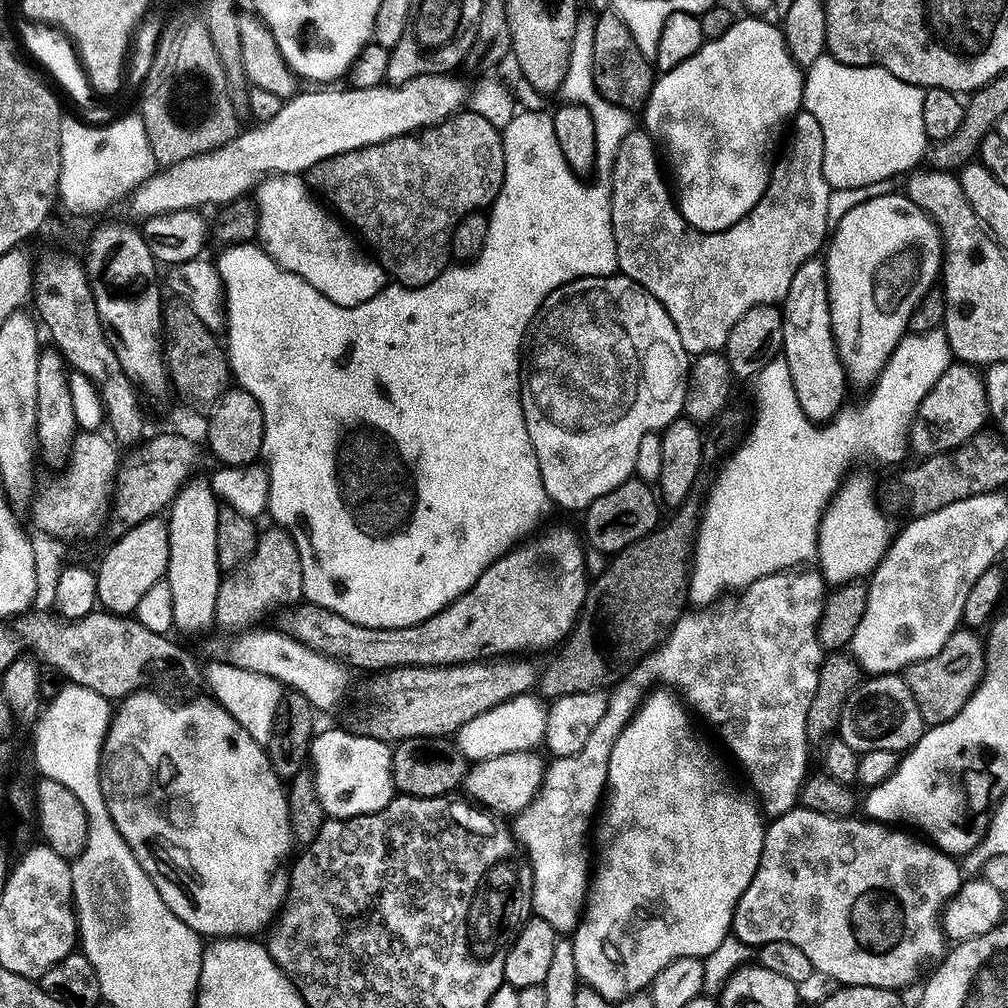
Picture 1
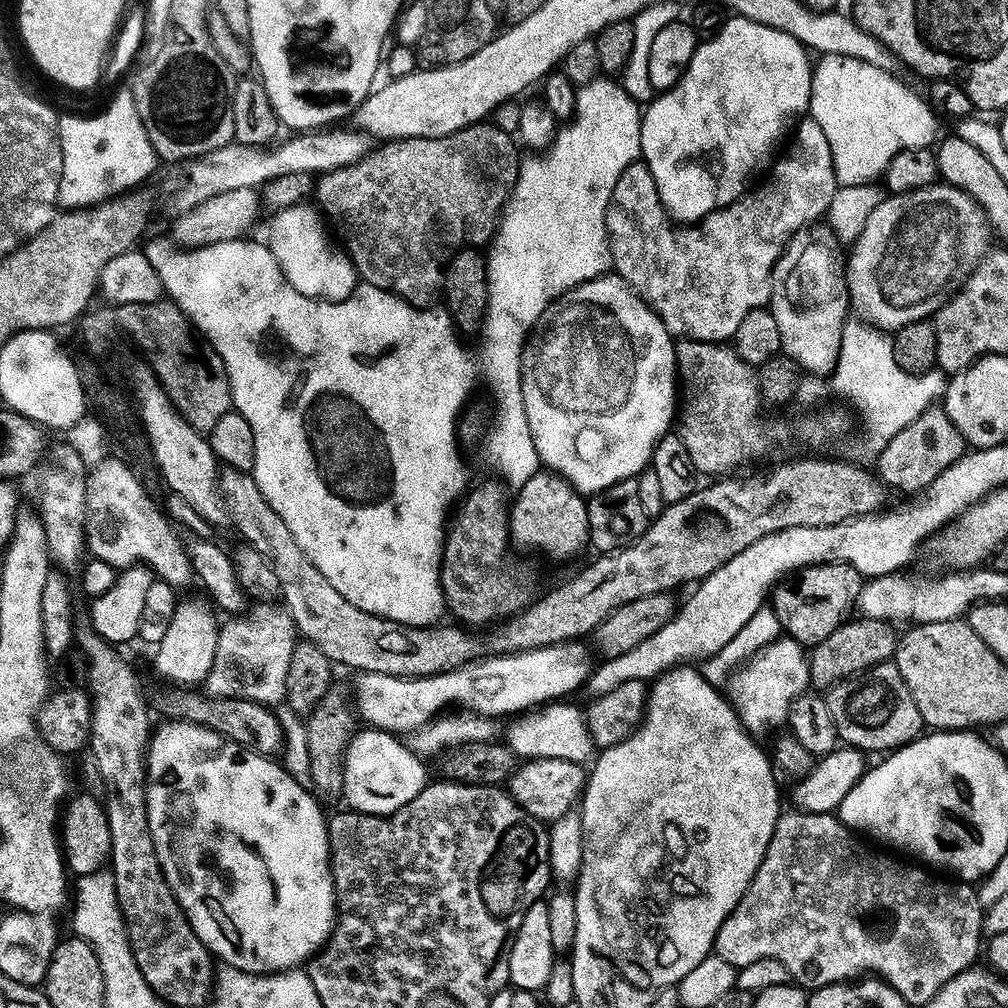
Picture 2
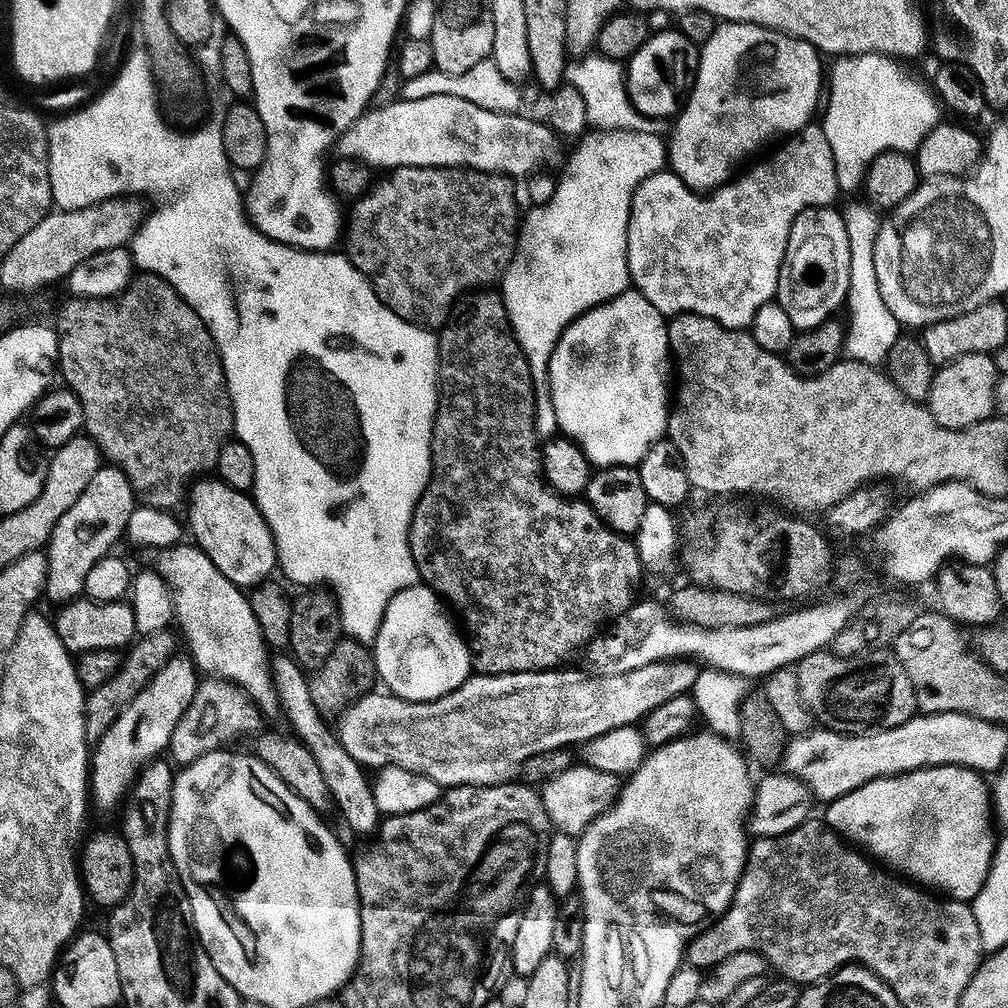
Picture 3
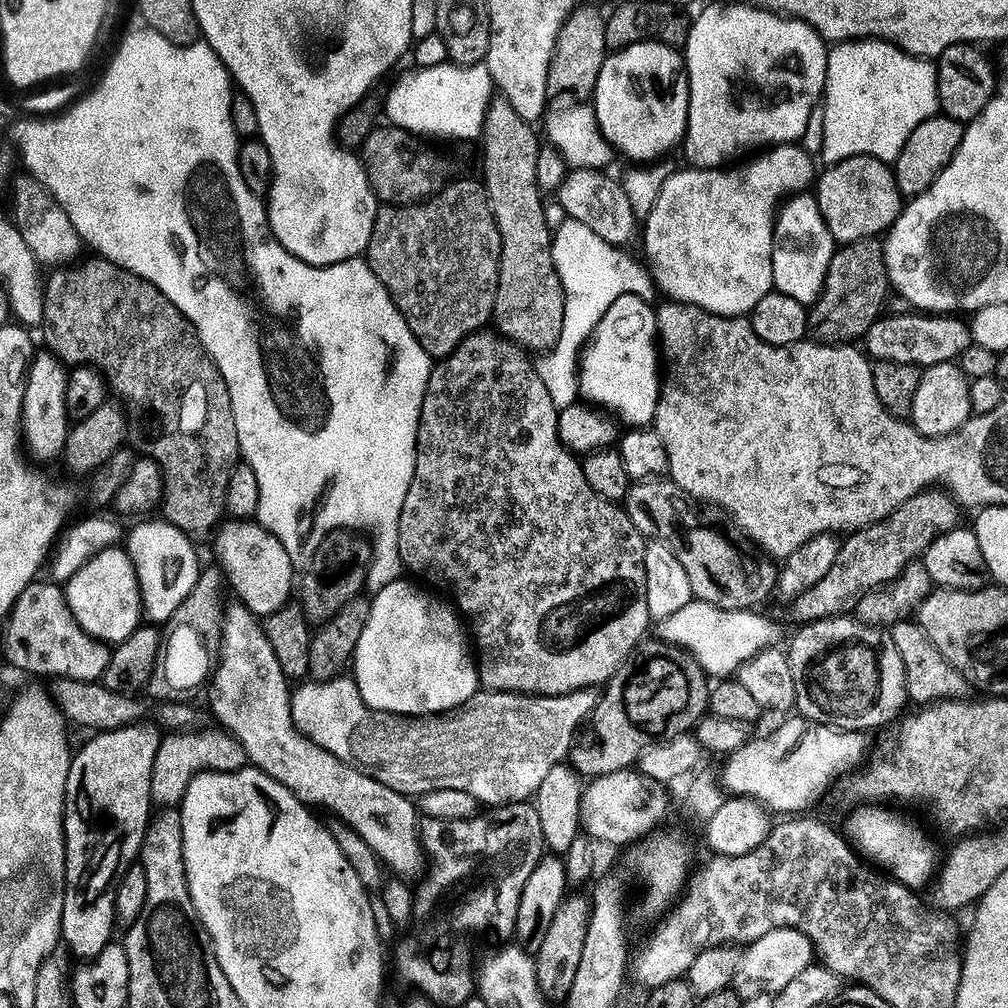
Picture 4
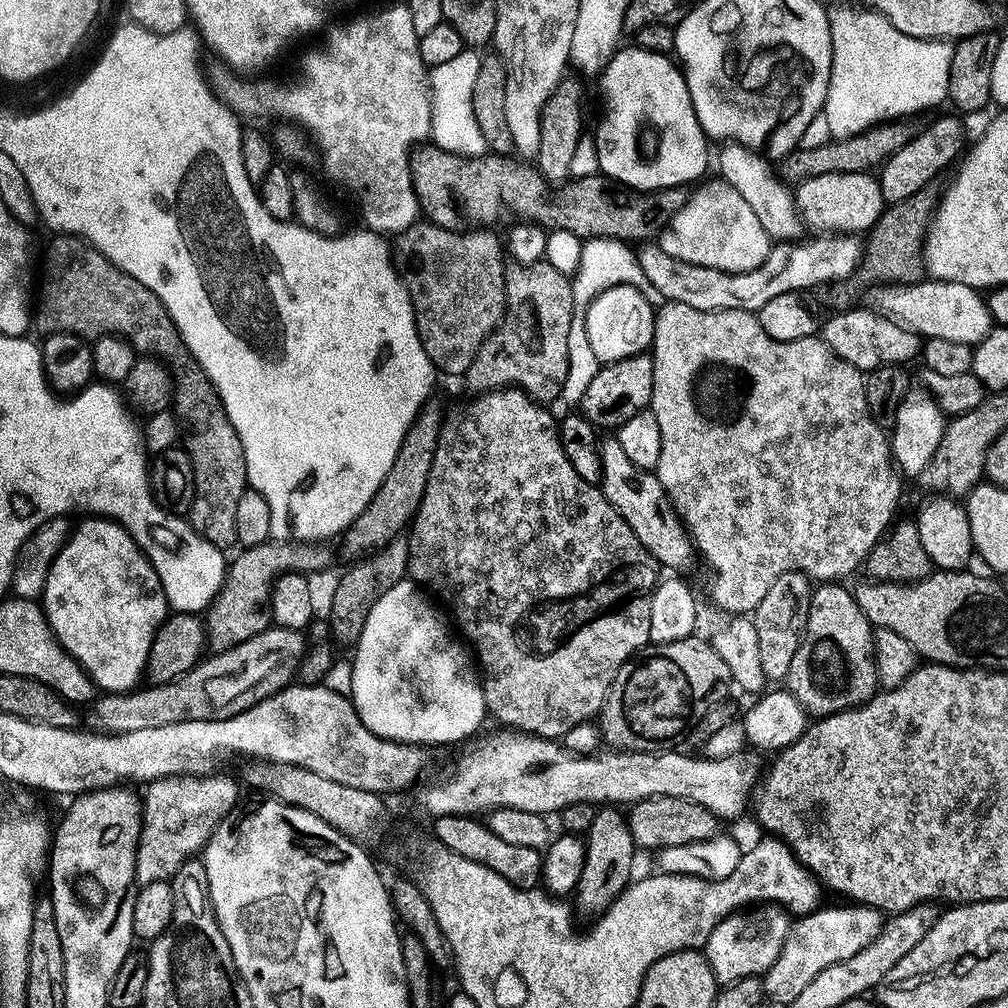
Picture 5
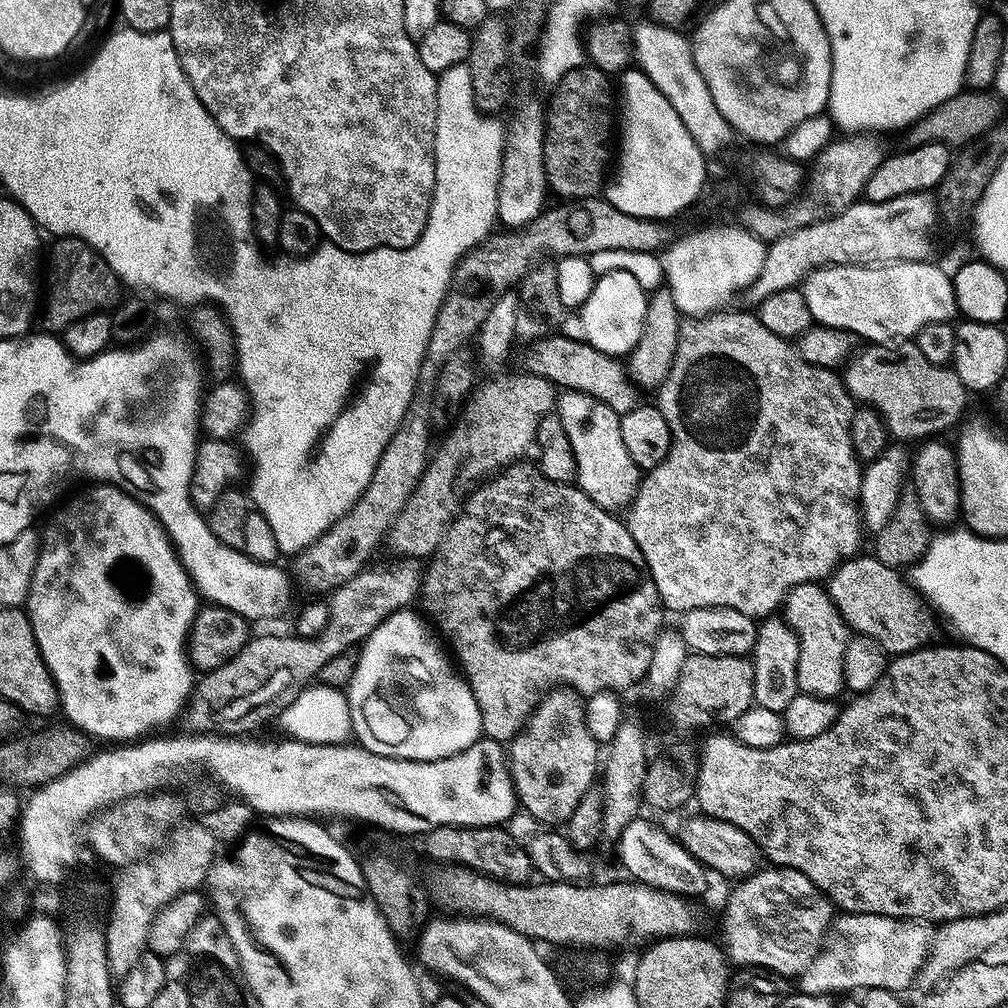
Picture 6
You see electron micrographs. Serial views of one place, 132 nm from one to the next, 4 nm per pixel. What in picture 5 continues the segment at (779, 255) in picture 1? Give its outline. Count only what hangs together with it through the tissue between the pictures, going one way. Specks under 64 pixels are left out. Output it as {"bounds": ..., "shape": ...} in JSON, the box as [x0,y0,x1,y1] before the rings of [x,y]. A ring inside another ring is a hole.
{"bounds":[659,179,768,272],"shape":[[[705,179],[699,185],[701,188],[691,193],[688,204],[682,206],[659,233],[659,246],[683,263],[717,268],[722,272],[754,270],[768,256],[768,232],[762,222],[758,222],[754,210],[750,210],[750,202],[746,202],[746,198],[742,198],[742,194],[724,179],[715,179]]]}

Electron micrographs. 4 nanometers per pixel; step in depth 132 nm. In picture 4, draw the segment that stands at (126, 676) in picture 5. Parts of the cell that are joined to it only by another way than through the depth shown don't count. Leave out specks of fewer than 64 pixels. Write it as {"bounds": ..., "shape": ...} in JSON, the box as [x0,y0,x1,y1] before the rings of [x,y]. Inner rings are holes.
{"bounds":[63,546,142,642],"shape":[[[117,546],[102,550],[86,566],[82,566],[63,585],[64,597],[79,622],[81,628],[96,640],[119,642],[130,638],[130,634],[142,624],[142,609],[140,606],[140,587],[136,584],[136,570],[132,566],[129,553],[123,547]]]}

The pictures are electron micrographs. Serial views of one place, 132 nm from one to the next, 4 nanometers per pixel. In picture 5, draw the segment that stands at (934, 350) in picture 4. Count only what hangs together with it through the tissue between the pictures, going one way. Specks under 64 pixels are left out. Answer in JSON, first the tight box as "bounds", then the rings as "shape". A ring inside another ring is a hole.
{"bounds":[822,307,922,374],"shape":[[[847,307],[845,310],[833,311],[833,316],[823,321],[822,338],[838,358],[850,362],[859,372],[865,374],[875,368],[881,368],[884,364],[908,366],[908,363],[919,357],[922,340],[912,329],[901,324],[882,312],[873,310],[871,307],[856,308]]]}

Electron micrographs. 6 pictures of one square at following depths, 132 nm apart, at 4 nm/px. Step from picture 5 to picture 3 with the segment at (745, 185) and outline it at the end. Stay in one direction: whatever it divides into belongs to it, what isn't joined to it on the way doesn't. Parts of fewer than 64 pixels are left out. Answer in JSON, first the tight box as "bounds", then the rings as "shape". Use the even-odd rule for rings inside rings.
{"bounds":[778,207,850,330],"shape":[[[835,207],[808,208],[798,218],[794,218],[794,226],[790,226],[788,249],[780,267],[780,287],[778,303],[786,310],[790,322],[794,322],[797,330],[816,328],[820,324],[833,319],[836,311],[845,307],[848,299],[848,283],[850,282],[850,238],[846,238],[844,217]]]}

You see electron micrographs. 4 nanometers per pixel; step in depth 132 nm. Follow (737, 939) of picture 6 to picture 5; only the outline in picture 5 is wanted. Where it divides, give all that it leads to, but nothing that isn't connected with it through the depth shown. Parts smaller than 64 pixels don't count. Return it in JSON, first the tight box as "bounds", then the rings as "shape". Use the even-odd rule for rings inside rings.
{"bounds":[704,903,789,986],"shape":[[[767,903],[759,906],[749,906],[741,911],[731,912],[729,916],[722,918],[722,922],[718,922],[718,926],[711,932],[710,938],[707,939],[704,947],[705,956],[707,961],[710,962],[717,985],[723,986],[749,975],[763,977],[764,973],[770,970],[770,966],[778,958],[778,954],[788,937],[789,927],[789,913],[778,904]],[[731,924],[752,924],[752,948],[748,944],[736,944],[731,948],[724,941],[724,931]],[[751,956],[752,965],[748,968],[748,959]]]}

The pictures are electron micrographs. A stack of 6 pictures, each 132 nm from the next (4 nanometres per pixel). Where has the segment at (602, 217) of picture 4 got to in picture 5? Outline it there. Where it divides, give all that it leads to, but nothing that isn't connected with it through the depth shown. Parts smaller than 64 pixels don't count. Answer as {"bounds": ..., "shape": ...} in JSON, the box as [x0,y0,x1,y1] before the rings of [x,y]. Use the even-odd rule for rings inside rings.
{"bounds":[637,234,862,314],"shape":[[[816,234],[809,238],[801,239],[799,242],[776,242],[768,249],[767,258],[754,270],[745,272],[722,272],[717,268],[700,267],[697,264],[683,263],[673,259],[666,254],[656,242],[643,243],[637,249],[637,260],[642,266],[642,272],[647,278],[651,289],[661,291],[665,301],[682,302],[696,310],[717,312],[718,310],[742,310],[743,312],[755,312],[757,314],[770,302],[770,298],[778,298],[778,294],[787,292],[803,292],[805,290],[816,290],[819,284],[840,282],[844,277],[851,277],[860,265],[862,253],[862,240],[856,234]]]}

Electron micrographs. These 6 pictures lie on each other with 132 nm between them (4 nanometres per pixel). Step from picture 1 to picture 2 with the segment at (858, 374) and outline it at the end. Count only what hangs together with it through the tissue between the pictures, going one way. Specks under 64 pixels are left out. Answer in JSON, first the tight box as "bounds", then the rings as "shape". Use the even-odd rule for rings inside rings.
{"bounds":[846,182,993,330],"shape":[[[937,182],[929,188],[889,195],[870,214],[859,239],[850,248],[846,260],[848,295],[853,309],[869,325],[881,330],[895,330],[910,322],[935,317],[942,305],[948,303],[972,275],[989,251],[993,225],[972,199],[962,190]]]}

